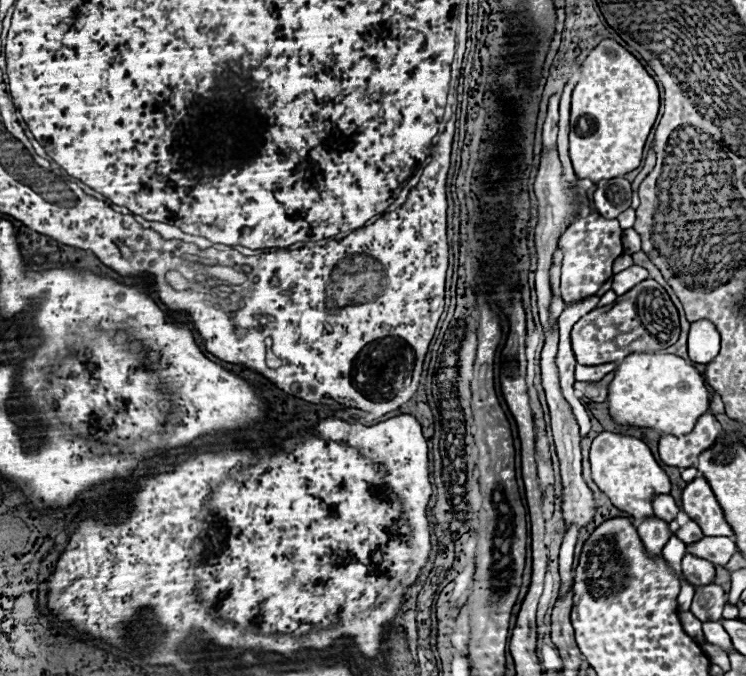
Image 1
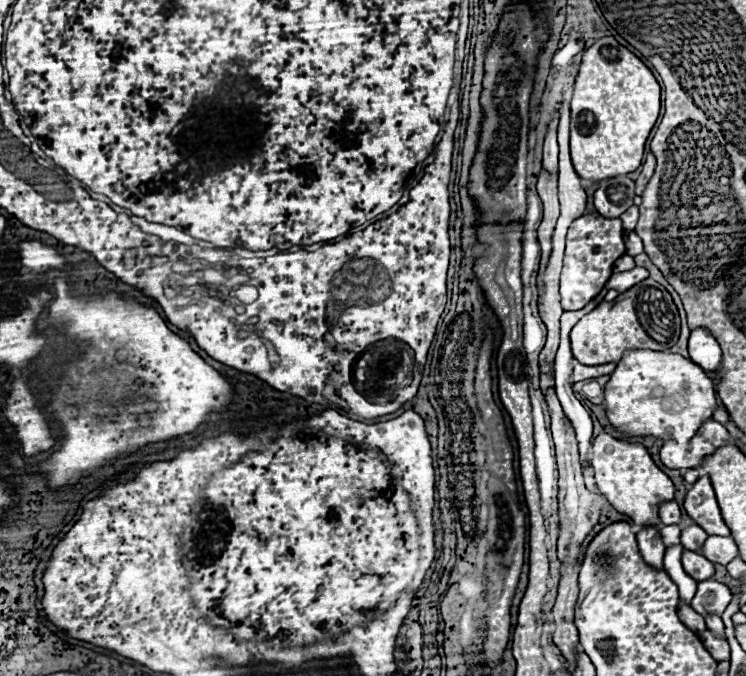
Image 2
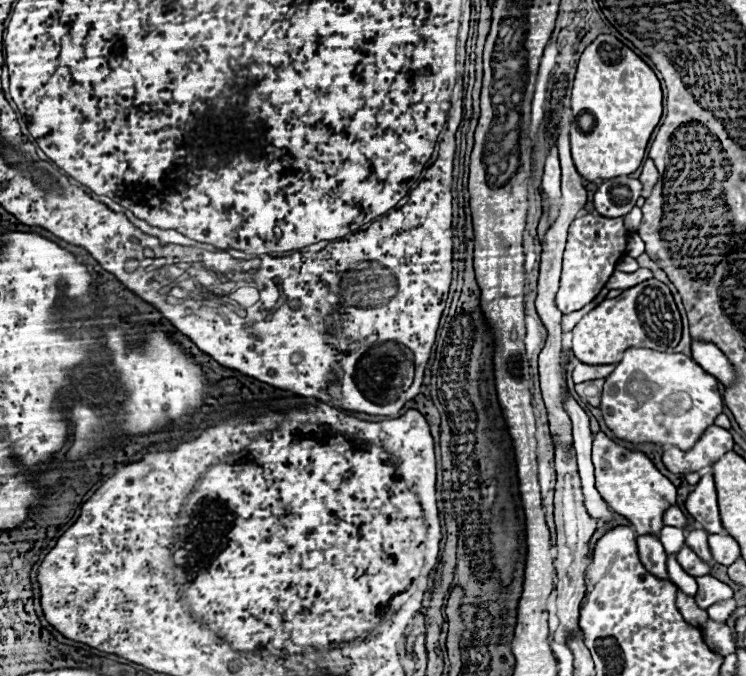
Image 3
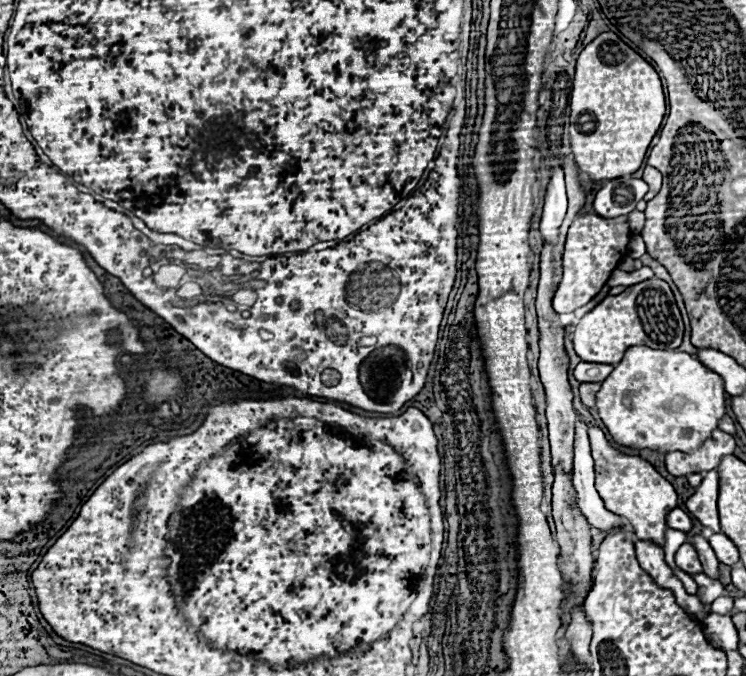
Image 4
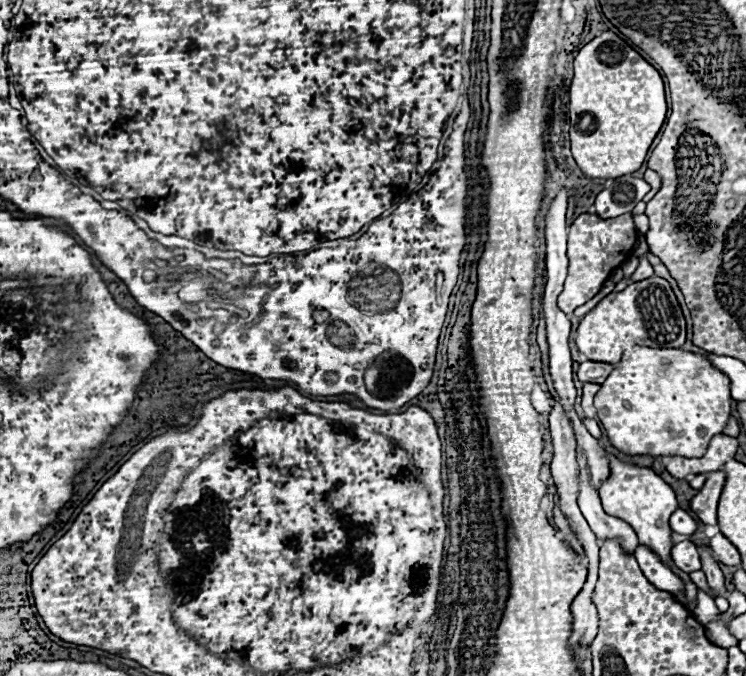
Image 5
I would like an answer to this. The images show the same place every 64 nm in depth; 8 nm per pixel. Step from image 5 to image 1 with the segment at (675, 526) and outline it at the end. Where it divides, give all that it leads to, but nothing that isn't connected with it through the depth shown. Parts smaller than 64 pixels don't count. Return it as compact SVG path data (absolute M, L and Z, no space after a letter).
M666 494L666 496L656 496L656 498L652 500L652 508L654 508L654 514L656 514L658 518L666 520L666 522L670 522L670 520L676 516L676 512L678 512L678 506L676 506L676 502L674 502L674 498L672 498L670 494Z

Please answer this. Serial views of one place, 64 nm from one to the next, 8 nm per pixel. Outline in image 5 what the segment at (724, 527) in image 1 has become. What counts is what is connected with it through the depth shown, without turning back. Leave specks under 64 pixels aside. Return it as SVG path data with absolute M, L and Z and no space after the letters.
M712 472L700 492L690 500L690 510L704 522L704 524L716 524L716 504L724 486L724 472Z

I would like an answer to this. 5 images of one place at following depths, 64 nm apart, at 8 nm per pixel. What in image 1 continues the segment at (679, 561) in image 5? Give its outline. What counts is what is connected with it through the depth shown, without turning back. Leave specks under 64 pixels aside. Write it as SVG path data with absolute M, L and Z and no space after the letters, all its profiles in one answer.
M686 554L682 558L682 576L694 588L702 588L702 586L714 582L714 564L704 558Z

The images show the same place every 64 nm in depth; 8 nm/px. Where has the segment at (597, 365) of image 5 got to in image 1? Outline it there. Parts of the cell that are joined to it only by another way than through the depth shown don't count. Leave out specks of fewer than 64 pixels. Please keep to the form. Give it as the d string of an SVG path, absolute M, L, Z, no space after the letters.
M614 362L600 364L600 366L582 366L582 364L578 364L578 366L576 366L576 380L578 380L578 382L598 382L598 380L602 380L608 372L612 372L614 368L616 368Z

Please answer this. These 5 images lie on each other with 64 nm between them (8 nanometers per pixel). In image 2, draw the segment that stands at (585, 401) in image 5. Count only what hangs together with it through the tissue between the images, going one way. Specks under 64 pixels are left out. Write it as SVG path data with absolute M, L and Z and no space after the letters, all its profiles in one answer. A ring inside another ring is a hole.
M608 376L594 378L594 380L584 380L582 392L578 392L578 394L582 394L584 398L588 398L592 404L602 404L602 402L604 402L604 384L606 384L606 382L608 382ZM596 380L600 380L602 386L600 386Z

